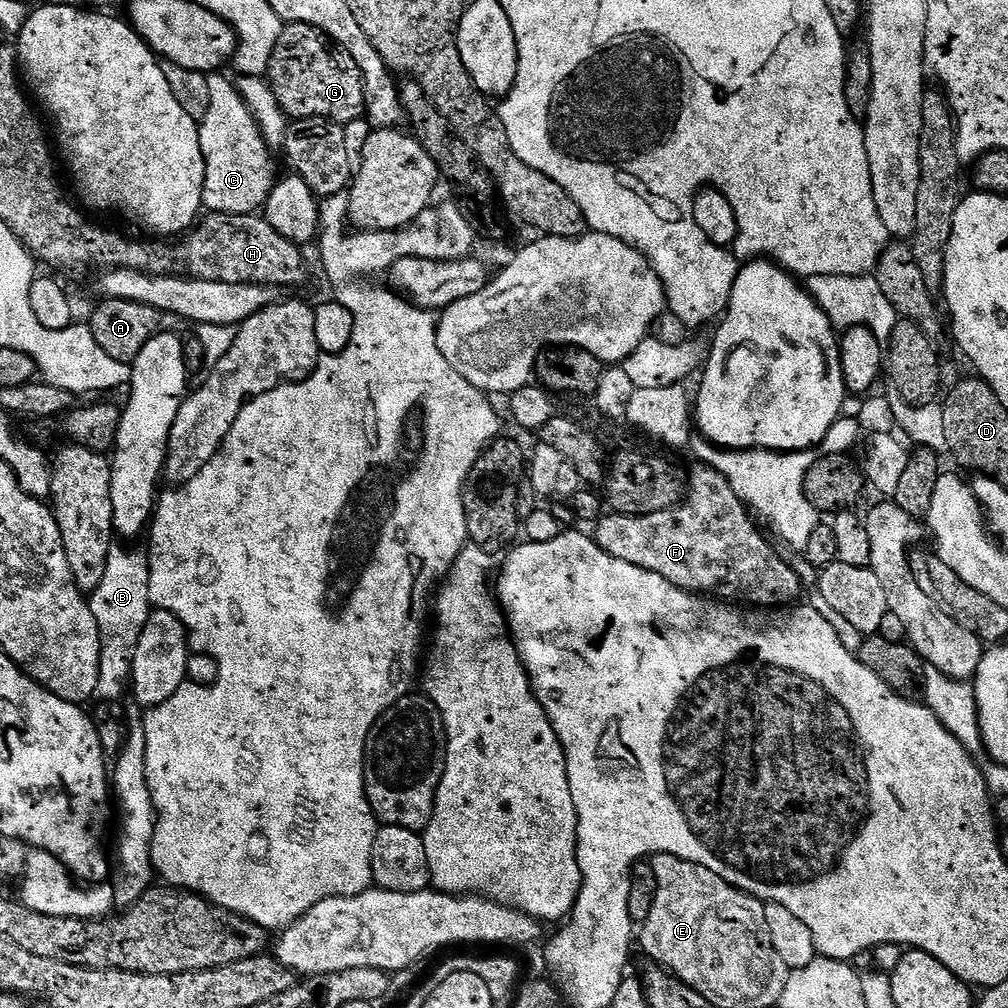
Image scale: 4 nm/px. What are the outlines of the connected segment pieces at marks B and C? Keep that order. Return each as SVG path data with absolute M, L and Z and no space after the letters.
M113 543L110 554L106 558L106 574L102 574L102 582L90 594L88 605L98 622L100 631L100 669L98 670L98 686L95 699L119 701L120 695L126 692L126 681L132 675L132 653L138 646L138 638L142 638L142 626L146 626L148 616L154 610L152 606L152 572L148 569L148 553L143 547L123 548L123 543Z
M212 74L208 76L210 82L210 110L206 110L203 120L199 121L200 145L206 162L206 174L204 175L204 189L202 198L203 207L209 213L221 212L231 216L247 216L263 209L264 203L272 192L274 175L272 176L272 156L270 147L256 125L256 119L246 106L246 102L240 96L237 85L231 84L224 74Z

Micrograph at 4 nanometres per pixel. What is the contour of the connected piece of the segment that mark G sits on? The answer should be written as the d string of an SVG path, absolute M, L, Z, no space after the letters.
M284 24L270 55L266 83L272 87L284 115L292 120L319 118L347 125L365 115L364 76L354 58L322 29L309 24Z

